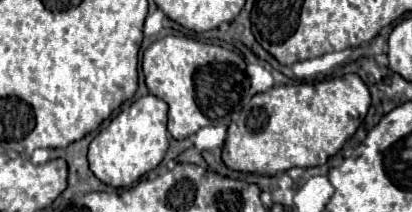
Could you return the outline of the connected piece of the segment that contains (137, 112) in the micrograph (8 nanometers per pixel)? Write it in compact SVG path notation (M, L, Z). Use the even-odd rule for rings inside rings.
M155 95L137 99L129 109L111 119L107 127L89 145L89 167L99 181L109 187L129 187L147 171L153 171L165 157L167 137L167 103Z

